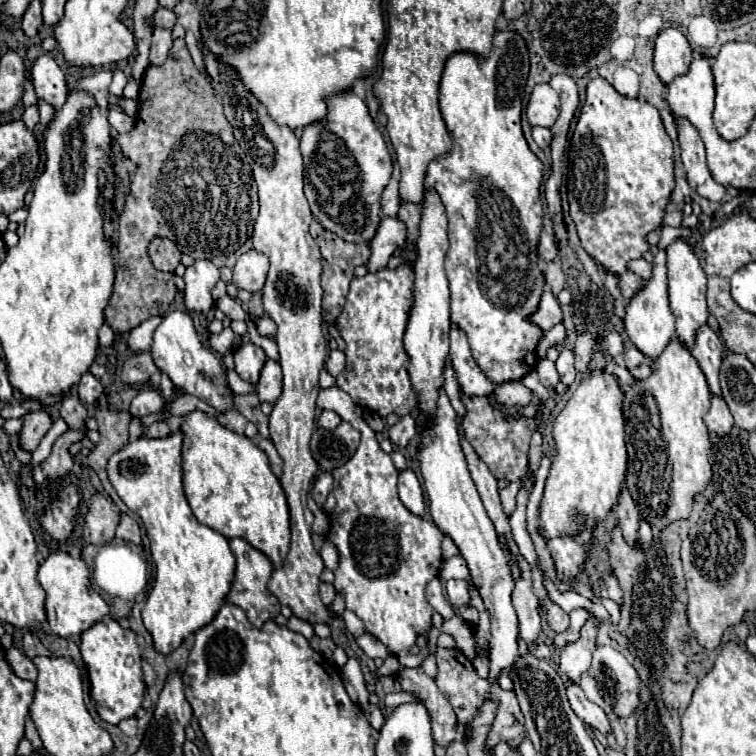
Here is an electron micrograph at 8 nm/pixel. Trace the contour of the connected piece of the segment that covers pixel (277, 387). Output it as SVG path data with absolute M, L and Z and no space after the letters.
M267 360L263 370L261 370L261 378L257 382L257 396L261 402L275 402L281 394L281 366L277 360Z

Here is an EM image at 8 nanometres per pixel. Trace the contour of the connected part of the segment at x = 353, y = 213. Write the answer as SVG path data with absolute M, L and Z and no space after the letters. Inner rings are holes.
M349 90L329 98L327 106L327 118L307 126L301 134L301 154L305 164L305 196L313 216L327 232L339 234L339 238L343 238L345 242L371 242L381 224L381 194L389 184L393 160L383 134L377 130L361 98L357 98ZM323 176L331 176L329 184L323 182Z

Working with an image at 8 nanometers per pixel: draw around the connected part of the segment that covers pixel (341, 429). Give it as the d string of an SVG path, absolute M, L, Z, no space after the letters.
M341 422L335 430L317 428L311 438L311 454L323 472L343 466L355 454L357 446L359 432L347 422Z

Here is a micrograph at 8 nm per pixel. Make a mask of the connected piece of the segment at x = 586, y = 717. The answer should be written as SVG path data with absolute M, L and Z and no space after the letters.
M565 682L565 686L567 686L567 698L569 698L569 704L571 704L573 712L575 712L583 722L587 722L587 724L599 728L603 734L607 734L611 726L609 726L607 716L603 714L603 708L595 706L591 700L587 700L587 696L583 694L583 690L581 690L577 684Z

